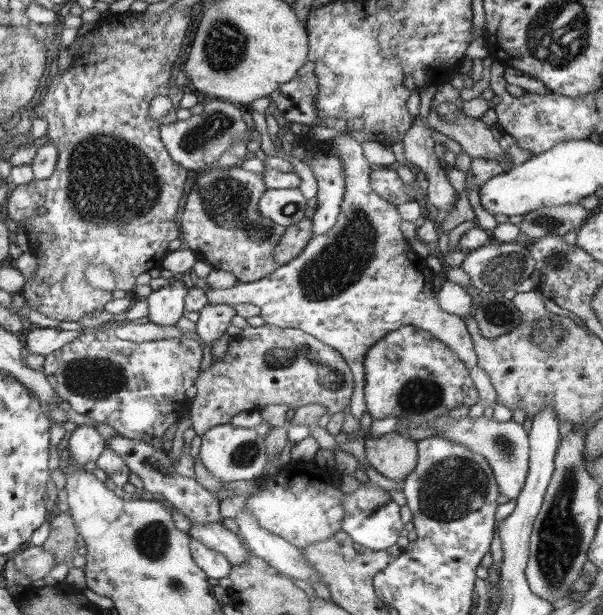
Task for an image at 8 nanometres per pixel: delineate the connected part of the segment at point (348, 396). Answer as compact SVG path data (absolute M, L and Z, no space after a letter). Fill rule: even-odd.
M266 324L258 328L249 326L239 336L232 337L224 357L218 361L212 359L212 365L201 372L195 386L197 393L187 406L187 414L192 421L192 430L202 436L209 428L230 423L232 417L240 412L254 411L268 405L285 404L296 410L307 404L321 404L327 406L327 412L333 415L343 411L351 403L355 392L355 378L349 363L337 349L302 330Z

